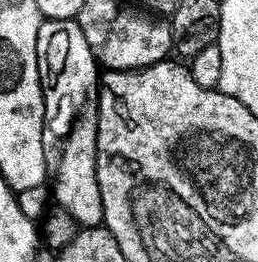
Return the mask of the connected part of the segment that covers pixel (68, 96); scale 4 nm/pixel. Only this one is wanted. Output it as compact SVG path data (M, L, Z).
M42 19L37 35L37 69L45 96L43 150L45 167L51 177L52 199L67 210L78 225L100 225L105 215L97 181L99 65L76 19Z

